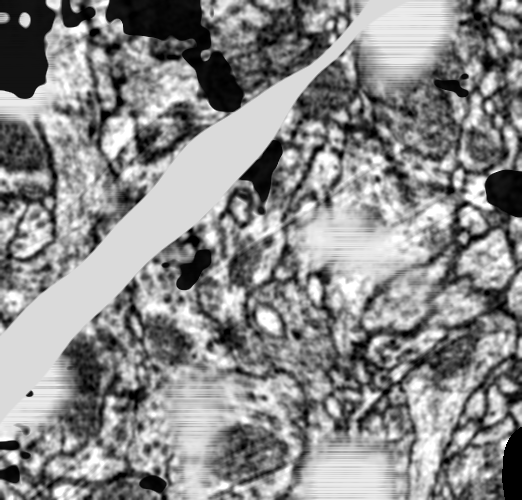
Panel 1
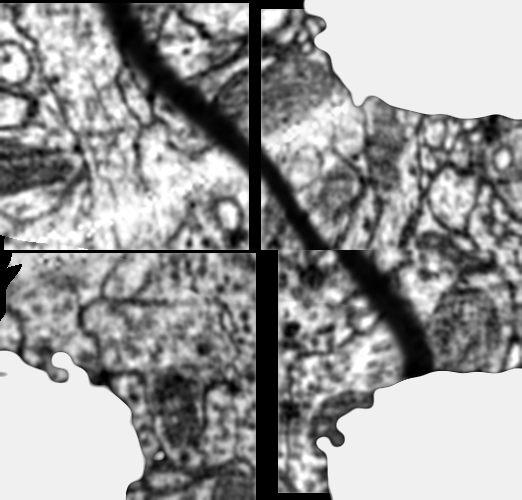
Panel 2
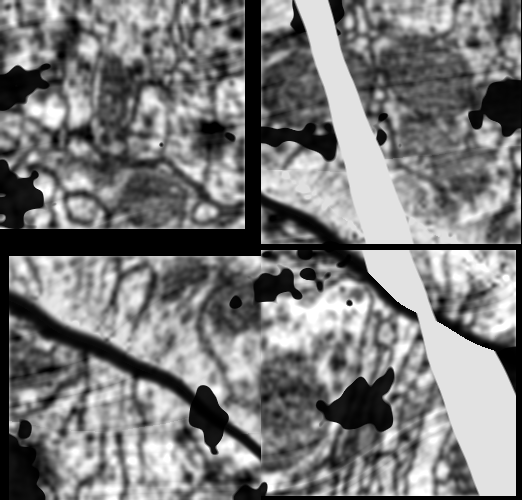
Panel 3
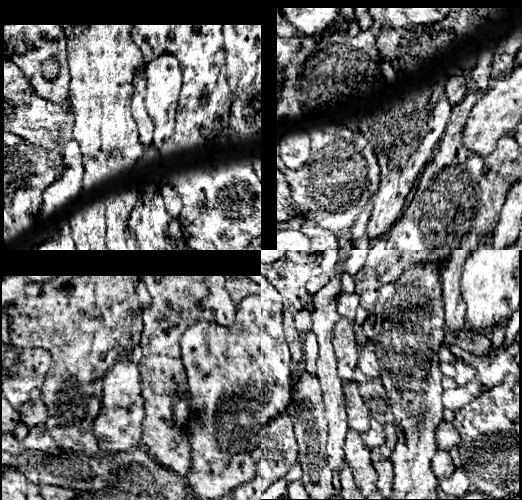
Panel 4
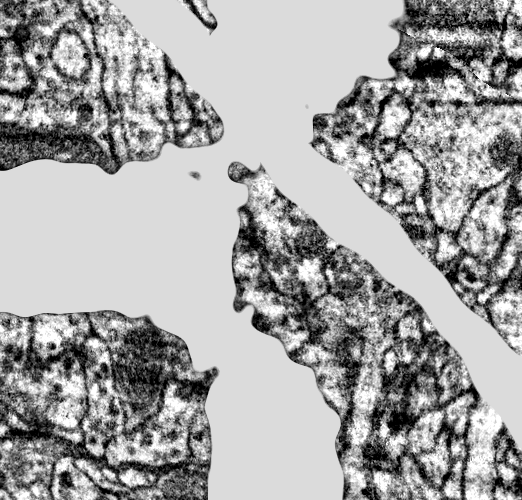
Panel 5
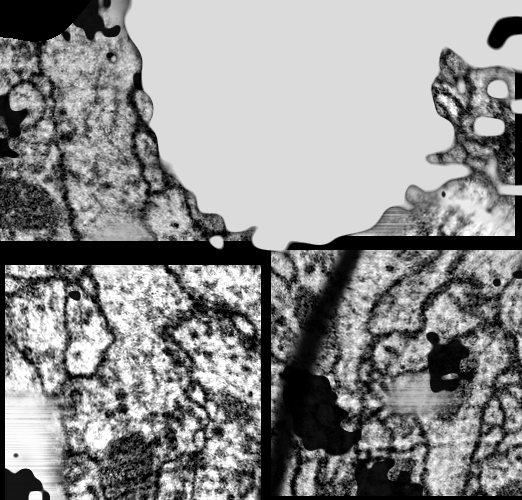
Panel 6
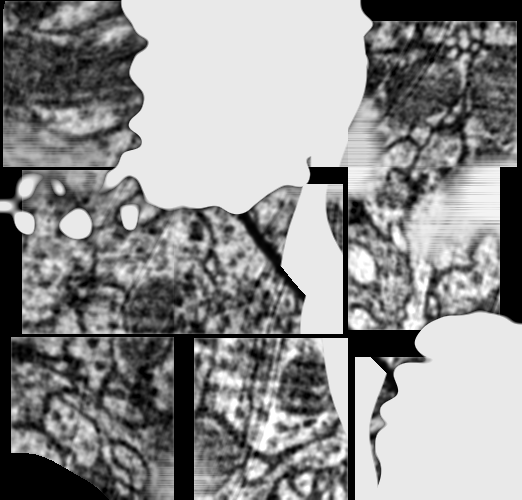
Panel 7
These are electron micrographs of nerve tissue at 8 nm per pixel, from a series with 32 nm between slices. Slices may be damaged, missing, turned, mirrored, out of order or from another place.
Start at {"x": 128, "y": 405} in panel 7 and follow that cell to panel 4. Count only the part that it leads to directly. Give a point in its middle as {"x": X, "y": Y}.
{"x": 38, "y": 440}

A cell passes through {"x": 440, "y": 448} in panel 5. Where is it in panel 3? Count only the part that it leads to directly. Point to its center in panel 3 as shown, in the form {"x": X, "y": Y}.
{"x": 387, "y": 469}

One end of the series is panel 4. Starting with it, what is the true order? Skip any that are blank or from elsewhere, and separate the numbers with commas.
4, 3, 2, 7, 6, 1, 5

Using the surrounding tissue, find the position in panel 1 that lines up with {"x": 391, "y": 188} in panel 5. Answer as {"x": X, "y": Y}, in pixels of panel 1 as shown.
{"x": 288, "y": 261}

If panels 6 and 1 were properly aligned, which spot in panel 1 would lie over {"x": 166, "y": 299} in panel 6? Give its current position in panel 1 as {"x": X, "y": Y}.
{"x": 103, "y": 201}

